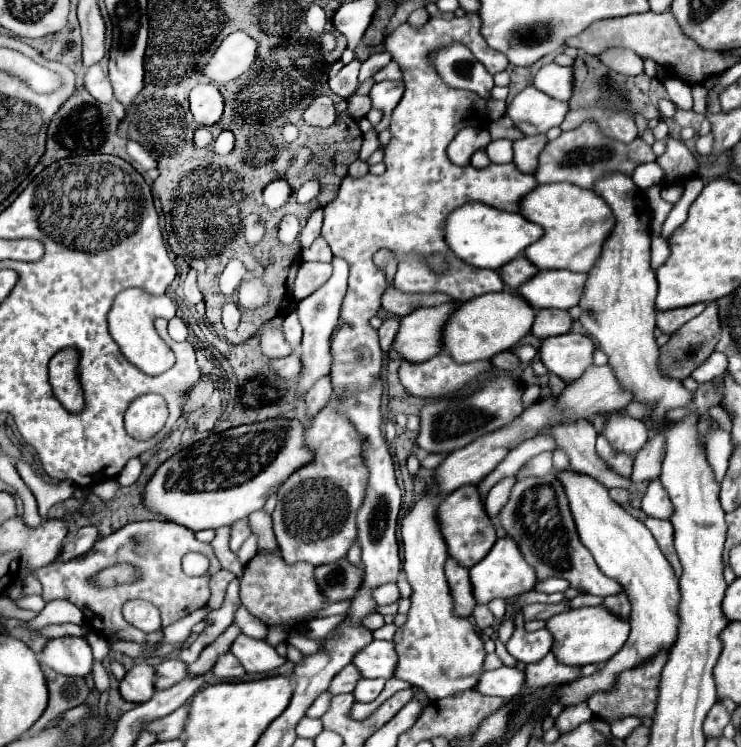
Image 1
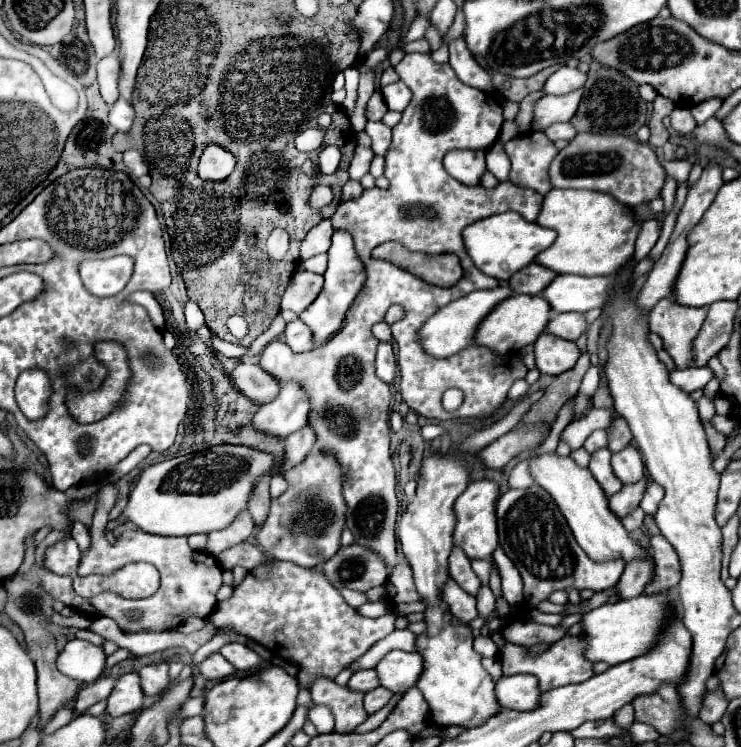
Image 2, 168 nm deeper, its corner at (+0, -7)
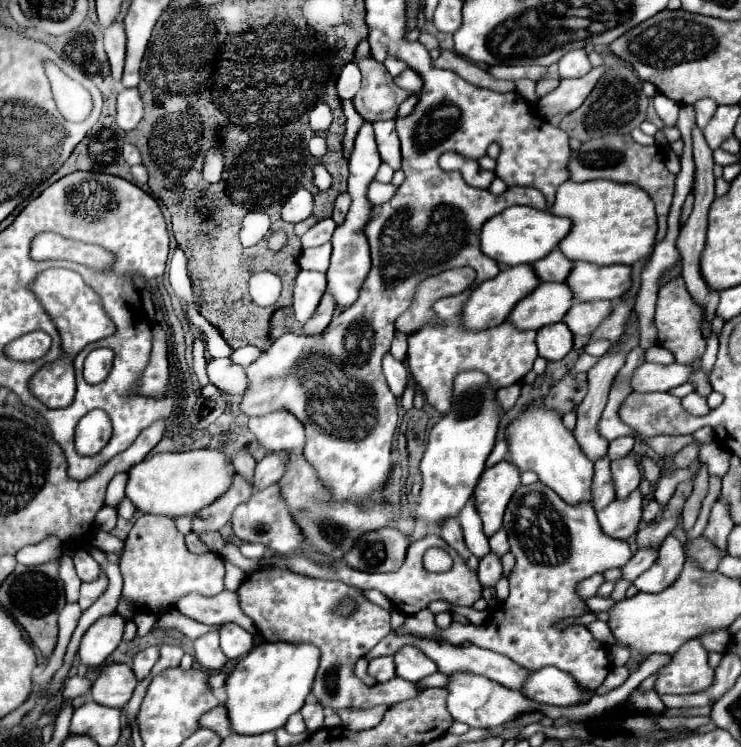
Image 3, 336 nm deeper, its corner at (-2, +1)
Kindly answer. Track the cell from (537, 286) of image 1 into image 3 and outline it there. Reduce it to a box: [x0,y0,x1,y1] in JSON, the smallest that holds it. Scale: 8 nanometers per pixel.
[565,262,631,302]

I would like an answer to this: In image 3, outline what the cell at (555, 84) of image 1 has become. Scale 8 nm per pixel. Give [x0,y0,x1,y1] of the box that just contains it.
[559,50,591,78]

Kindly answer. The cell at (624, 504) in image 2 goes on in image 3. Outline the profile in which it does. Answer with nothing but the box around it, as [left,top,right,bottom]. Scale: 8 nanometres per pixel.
[597,488,643,540]

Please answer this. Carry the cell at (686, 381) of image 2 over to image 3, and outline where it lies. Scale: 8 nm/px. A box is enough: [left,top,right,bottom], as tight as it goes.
[631,362,693,392]

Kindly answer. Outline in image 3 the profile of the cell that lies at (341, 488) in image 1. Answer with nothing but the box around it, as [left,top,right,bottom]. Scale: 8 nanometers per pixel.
[233,484,305,554]

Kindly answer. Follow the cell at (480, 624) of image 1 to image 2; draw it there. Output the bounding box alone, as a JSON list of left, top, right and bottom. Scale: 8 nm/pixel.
[477,586,495,618]

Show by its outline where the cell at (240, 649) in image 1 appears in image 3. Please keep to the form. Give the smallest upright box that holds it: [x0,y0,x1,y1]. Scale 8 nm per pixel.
[219,622,253,660]

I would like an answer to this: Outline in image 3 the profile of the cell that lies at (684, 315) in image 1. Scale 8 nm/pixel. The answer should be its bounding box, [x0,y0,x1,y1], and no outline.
[655,276,707,364]

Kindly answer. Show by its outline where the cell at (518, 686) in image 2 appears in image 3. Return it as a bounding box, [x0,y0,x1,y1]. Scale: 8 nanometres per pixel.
[521,666,591,706]

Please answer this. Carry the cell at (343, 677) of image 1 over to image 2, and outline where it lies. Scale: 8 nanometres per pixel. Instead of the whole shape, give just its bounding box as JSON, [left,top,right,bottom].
[347,668,379,692]

